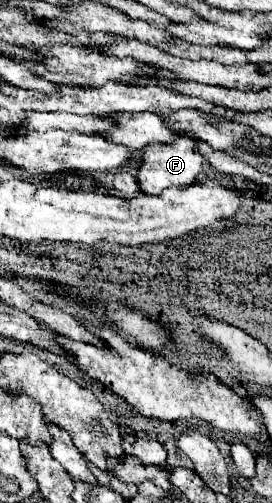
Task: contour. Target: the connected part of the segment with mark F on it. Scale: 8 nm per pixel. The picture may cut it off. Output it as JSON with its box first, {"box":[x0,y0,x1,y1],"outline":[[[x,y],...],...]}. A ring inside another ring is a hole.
{"box":[137,136,203,196],"outline":[[[181,136],[171,144],[149,144],[143,152],[143,164],[137,174],[139,188],[149,196],[161,194],[165,188],[171,188],[171,186],[185,188],[195,182],[197,174],[201,172],[201,166],[203,166],[203,158],[201,154],[195,154],[195,144],[191,136]]]}

